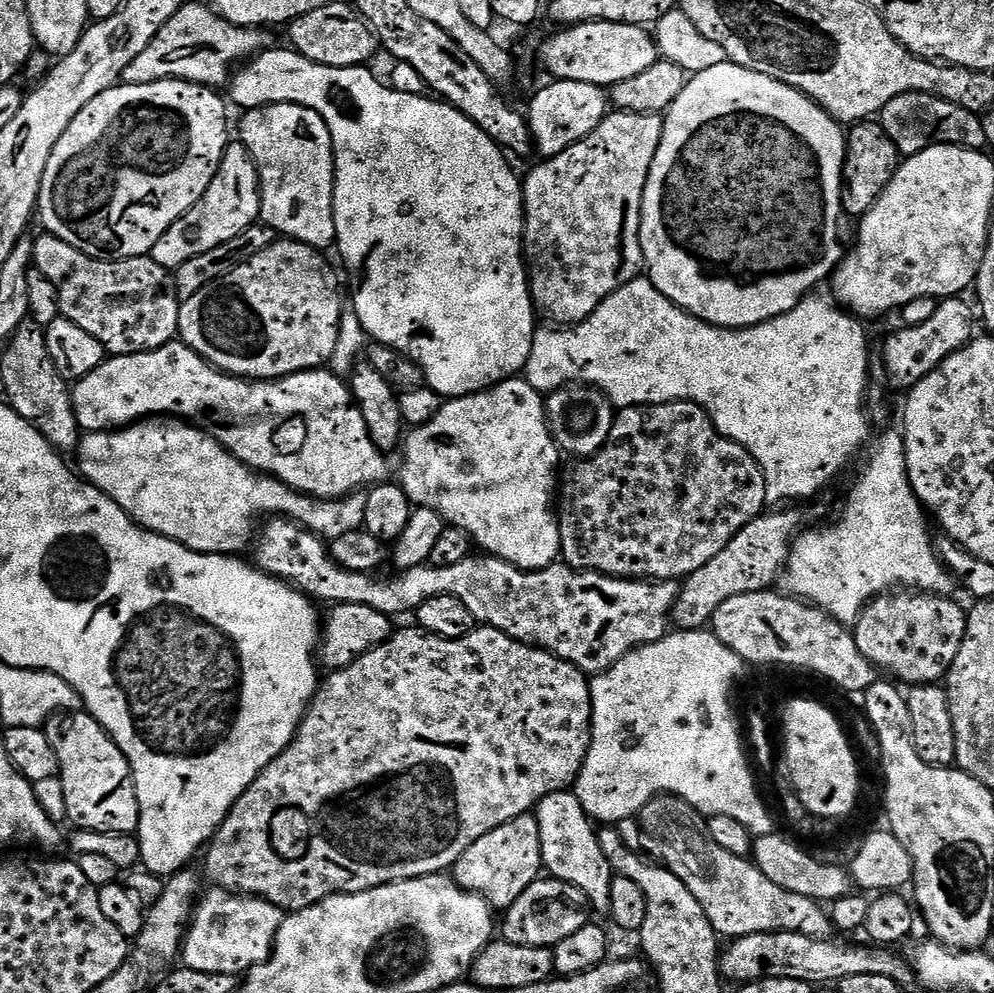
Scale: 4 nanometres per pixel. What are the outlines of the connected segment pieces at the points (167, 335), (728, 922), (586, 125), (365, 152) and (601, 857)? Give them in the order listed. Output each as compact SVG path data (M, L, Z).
M40 234L40 237L37 235L32 241L32 263L35 271L46 274L46 278L50 278L50 282L54 282L58 289L61 317L74 322L74 326L82 326L86 334L98 338L109 357L153 352L177 339L182 301L176 295L173 273L158 266L151 255L125 260L99 260L70 246L70 242L62 242L62 238Z
M661 794L638 814L641 826L650 834L655 851L665 868L669 868L698 898L706 918L721 938L735 938L763 932L801 932L807 936L833 935L829 913L817 901L802 894L790 894L775 882L770 882L762 870L748 856L735 856L722 850L710 838L708 821L694 806L678 796Z
M553 79L548 83L552 84L538 89L526 107L533 149L544 158L562 154L562 150L574 146L574 142L582 142L610 111L609 93L590 82Z
M272 46L235 69L230 80L233 100L231 103L233 105L236 103L240 110L266 108L269 104L297 104L314 110L324 119L332 135L332 149L336 163L335 247L340 248L340 256L344 259L349 274L361 275L356 293L350 296L350 308L358 314L358 322L362 322L365 337L371 338L375 343L390 346L413 360L422 370L425 385L435 390L441 398L455 398L483 392L486 388L492 388L504 380L519 377L523 373L530 358L532 335L536 333L538 327L538 316L532 303L532 289L528 287L528 270L524 258L524 189L521 177L519 175L516 177L515 170L508 165L509 157L504 149L495 144L478 125L470 122L466 114L431 95L415 96L412 92L399 92L396 88L387 88L370 69L371 67L368 66L359 68L322 66L318 62L310 62L310 58L298 54L291 46L285 48Z
M575 791L546 794L546 798L536 804L534 815L538 822L538 842L542 846L543 871L553 880L578 886L597 913L607 914L610 910L610 882L614 873L606 854L602 854L597 825L593 817L582 810L582 802L578 802Z

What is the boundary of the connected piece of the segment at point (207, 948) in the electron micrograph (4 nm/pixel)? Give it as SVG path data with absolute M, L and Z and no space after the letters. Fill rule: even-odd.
M218 887L208 891L212 892L205 891L195 905L194 915L186 929L182 945L183 967L202 970L206 974L239 977L270 959L286 913L257 896L242 896Z

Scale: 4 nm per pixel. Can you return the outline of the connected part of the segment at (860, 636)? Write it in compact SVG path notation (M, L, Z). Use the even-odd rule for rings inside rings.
M896 590L869 600L854 625L858 650L866 654L875 669L889 672L893 676L889 677L901 685L943 681L954 658L958 658L968 621L965 605L948 599L952 598L944 594Z

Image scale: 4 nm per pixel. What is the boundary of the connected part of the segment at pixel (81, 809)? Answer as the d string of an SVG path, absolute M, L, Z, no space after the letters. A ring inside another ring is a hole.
M86 711L56 712L48 723L43 725L46 738L50 738L50 746L54 746L54 754L58 754L60 763L60 781L62 790L66 790L66 810L68 820L76 823L77 829L85 828L91 832L113 832L114 834L132 834L140 826L140 807L136 797L136 783L130 770L130 762L126 762L126 754L118 750L112 736Z

